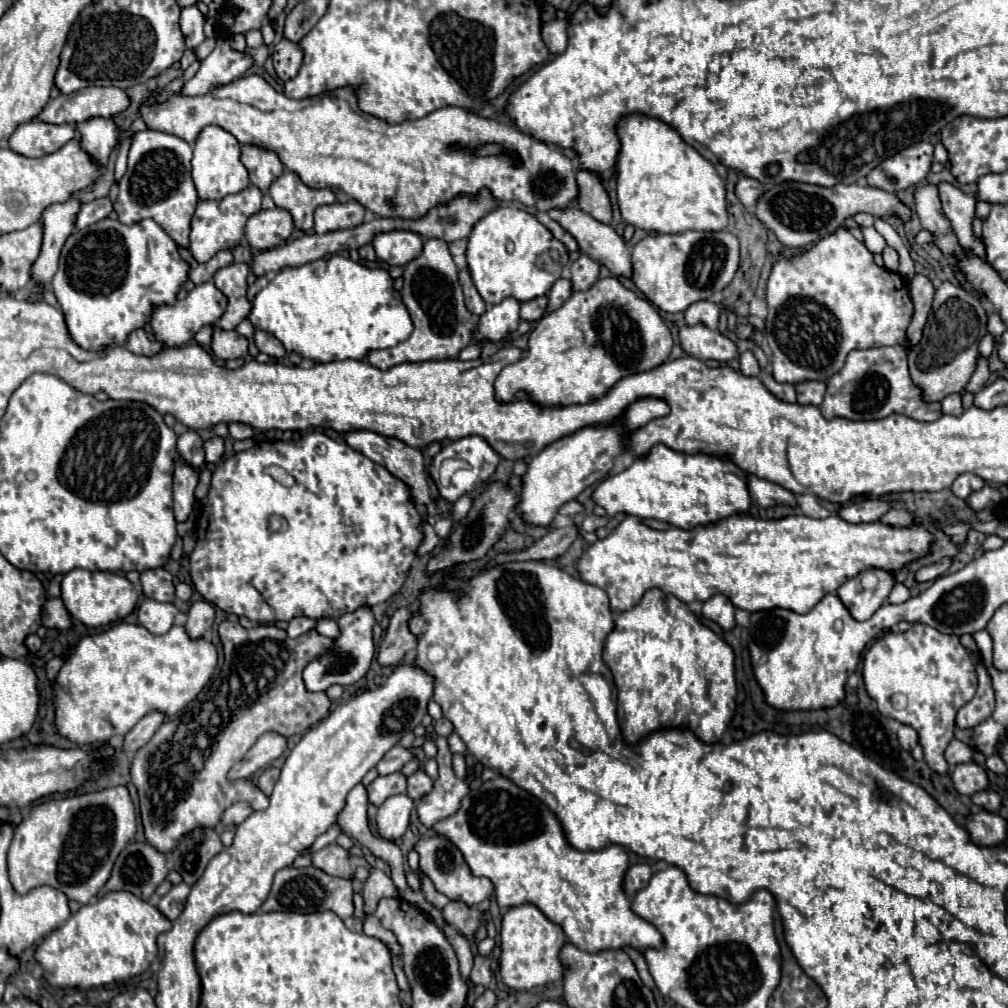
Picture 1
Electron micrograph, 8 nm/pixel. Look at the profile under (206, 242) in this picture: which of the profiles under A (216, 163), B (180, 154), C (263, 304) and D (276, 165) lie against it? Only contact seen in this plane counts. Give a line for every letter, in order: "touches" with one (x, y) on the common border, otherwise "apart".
A: touches (225, 196)
B: touches (190, 224)
C: apart
D: touches (257, 187)

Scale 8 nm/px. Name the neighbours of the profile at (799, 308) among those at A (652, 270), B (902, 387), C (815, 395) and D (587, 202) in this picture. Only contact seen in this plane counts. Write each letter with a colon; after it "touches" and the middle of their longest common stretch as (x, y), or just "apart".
A: apart
B: touches (864, 348)
C: touches (811, 380)
D: apart

